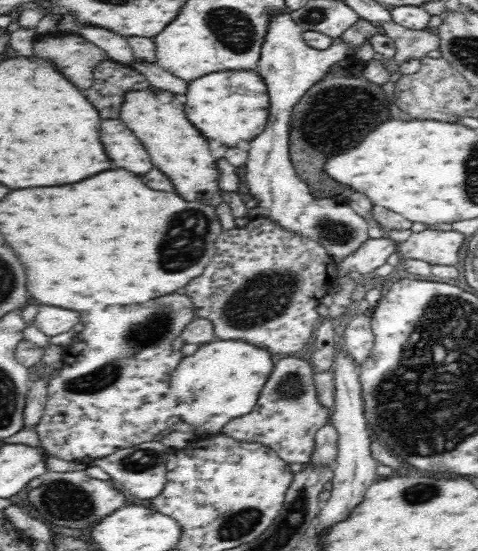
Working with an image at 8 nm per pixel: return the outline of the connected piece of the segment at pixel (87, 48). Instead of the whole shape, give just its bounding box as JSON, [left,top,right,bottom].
[33,34,109,89]

